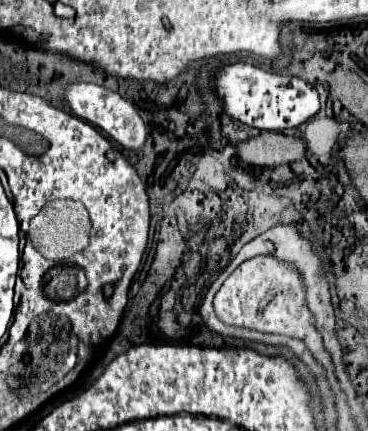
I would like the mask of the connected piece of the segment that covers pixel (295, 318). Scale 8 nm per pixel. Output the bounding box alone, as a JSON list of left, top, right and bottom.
[214,256,334,370]

